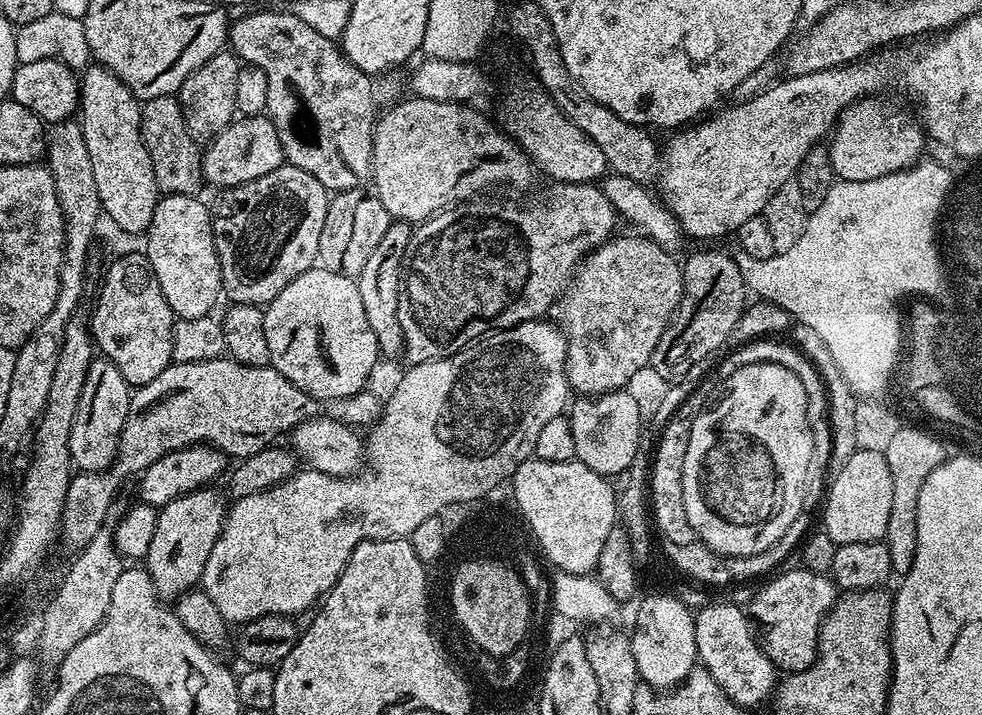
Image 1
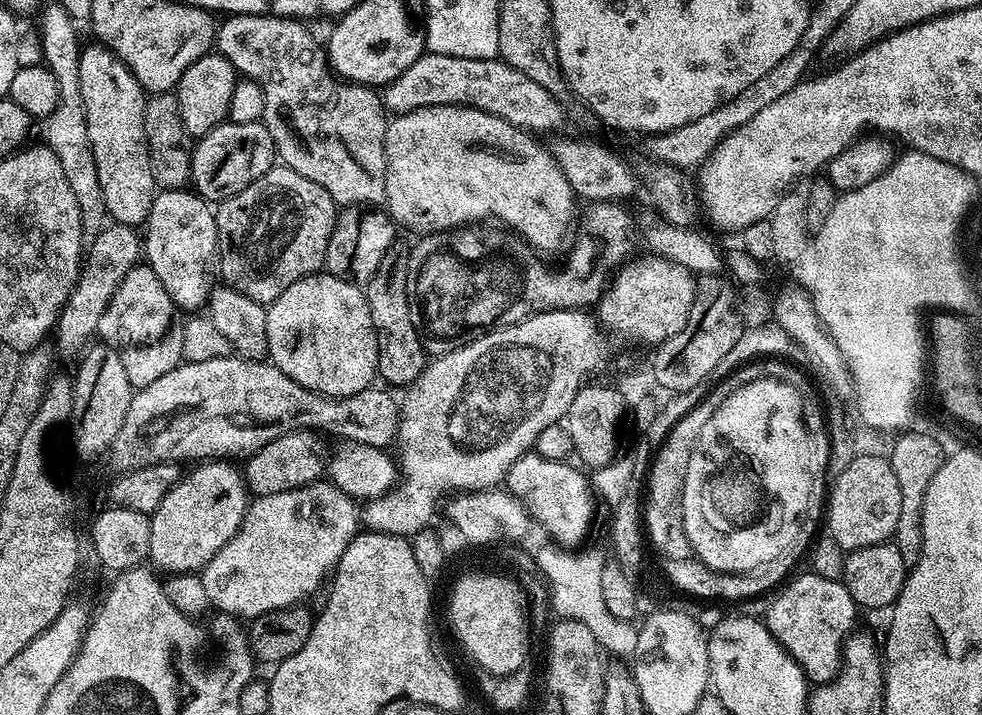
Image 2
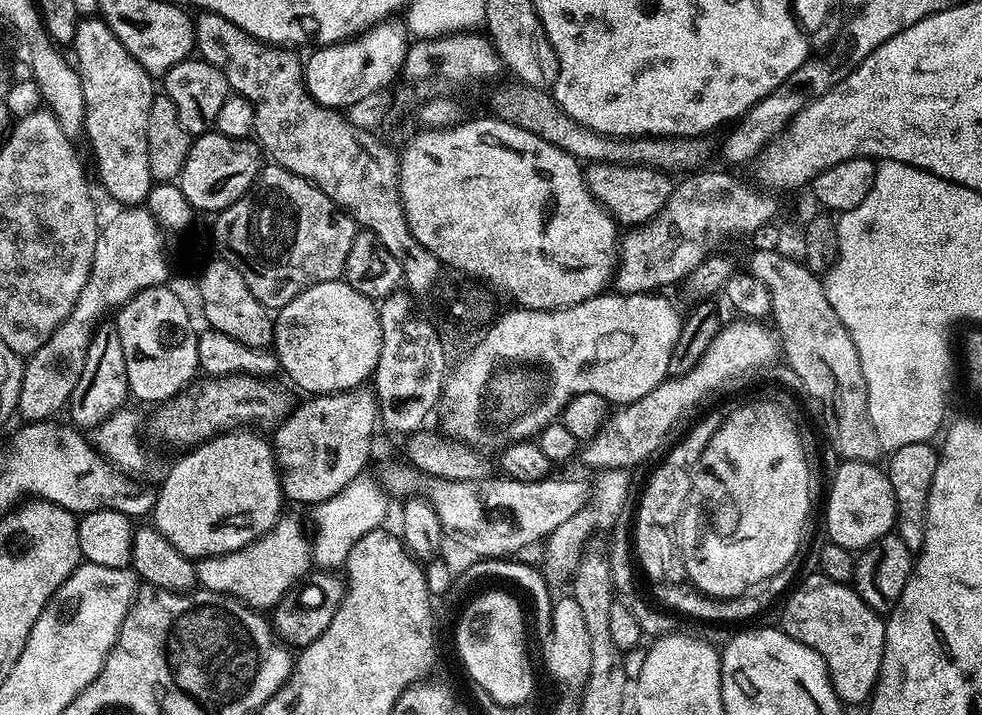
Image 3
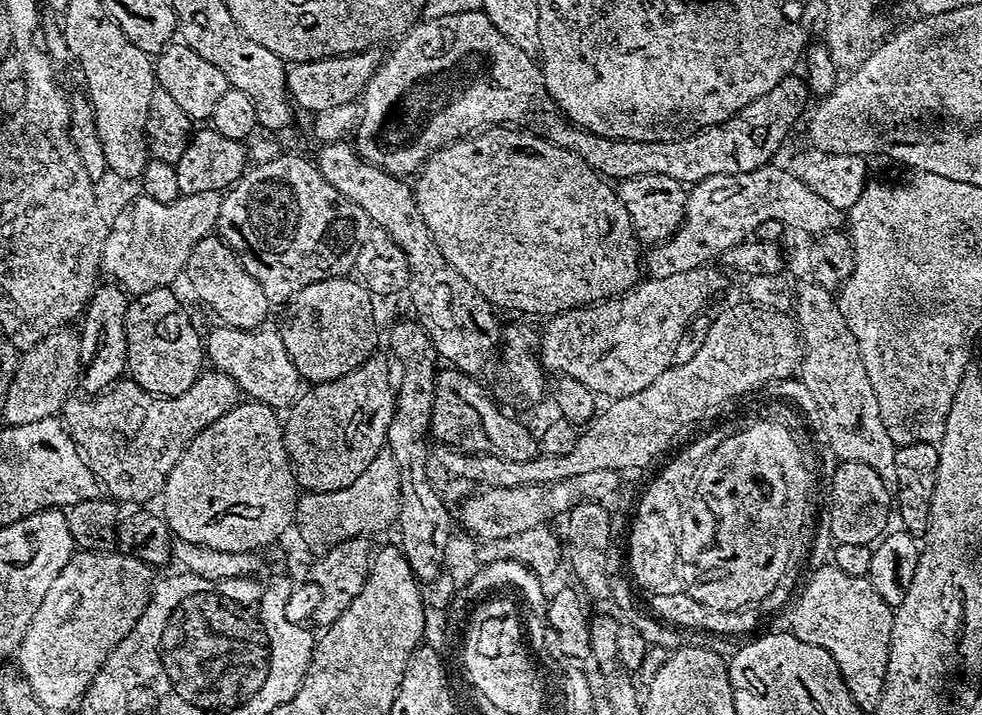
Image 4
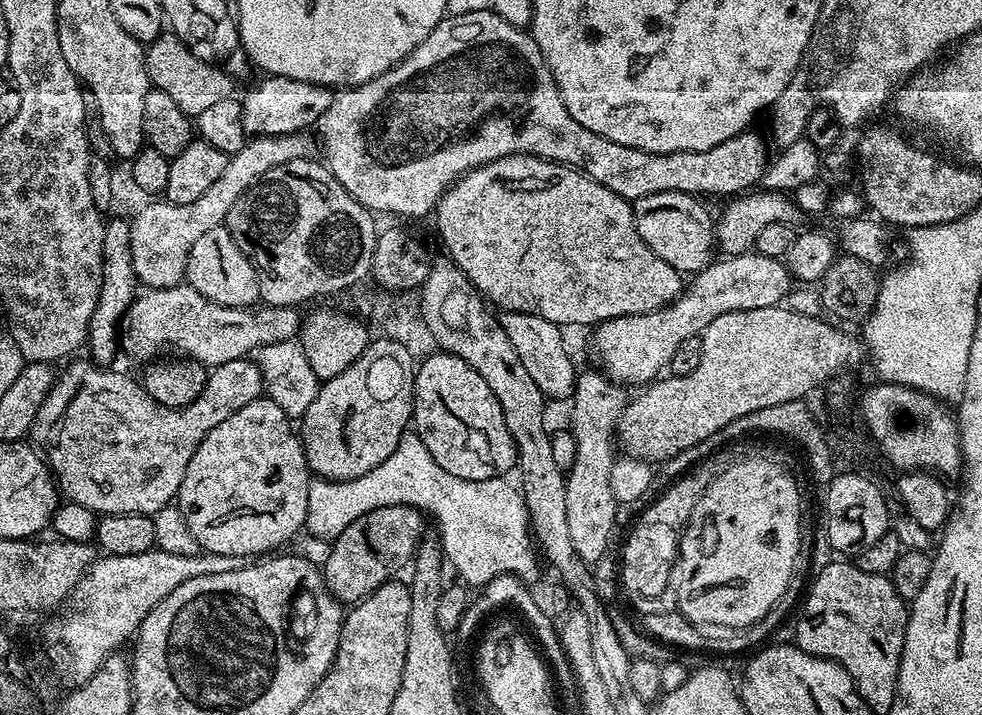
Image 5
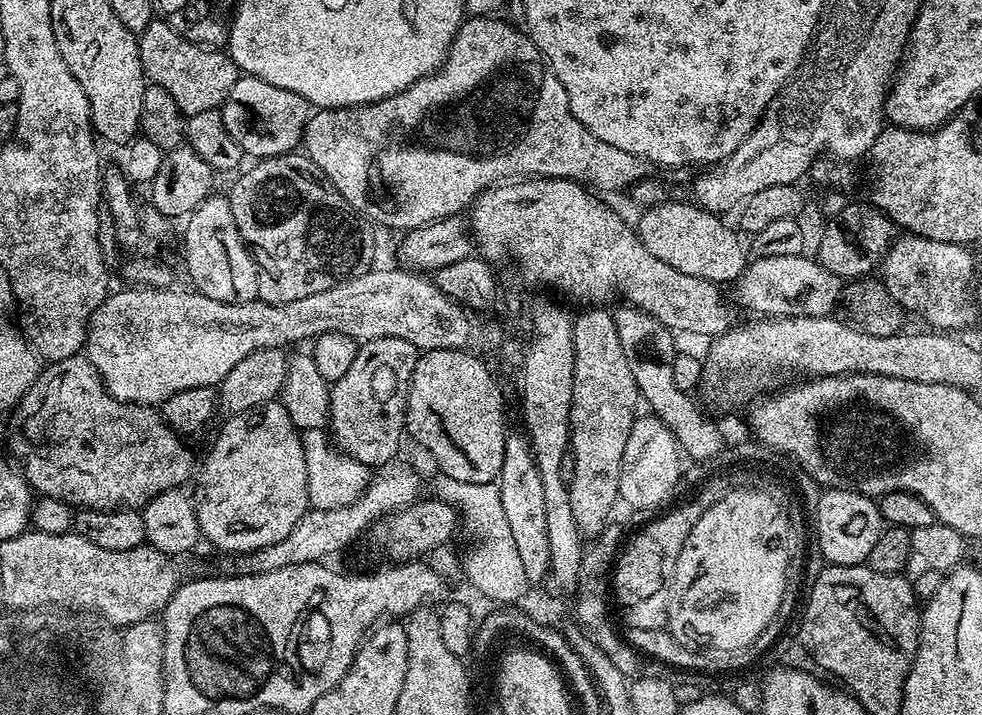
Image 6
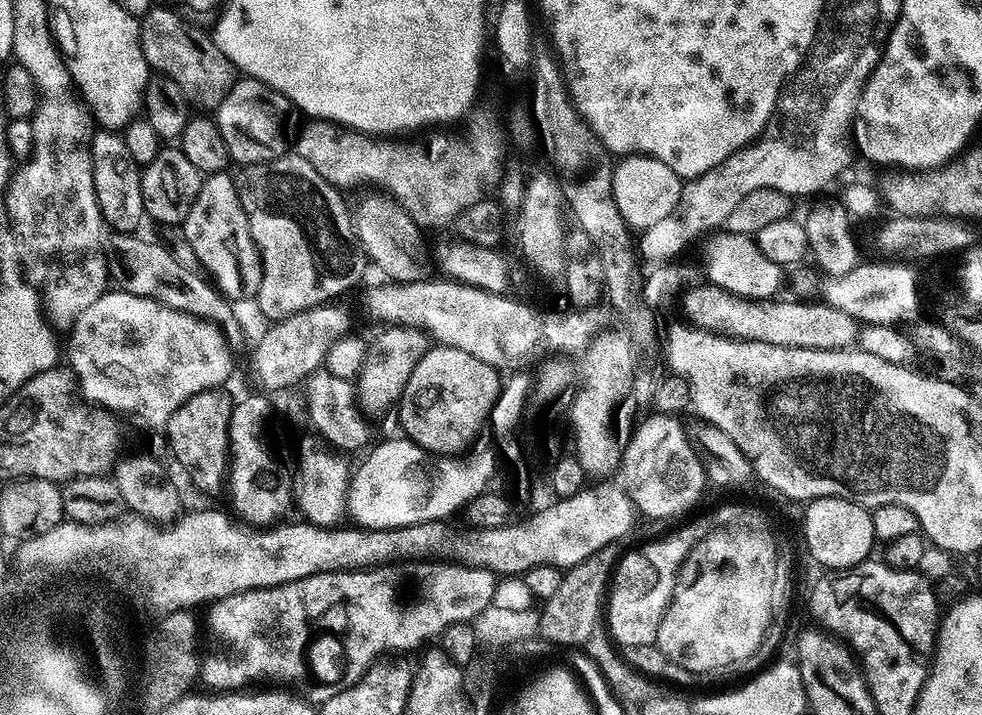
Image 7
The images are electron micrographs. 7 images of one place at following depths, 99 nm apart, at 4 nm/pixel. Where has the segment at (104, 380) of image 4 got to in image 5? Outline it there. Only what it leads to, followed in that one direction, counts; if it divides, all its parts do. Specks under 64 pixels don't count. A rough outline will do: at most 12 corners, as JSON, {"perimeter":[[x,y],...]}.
{"perimeter":[[105,223],[102,286],[87,351],[111,365],[138,295],[132,225]]}

